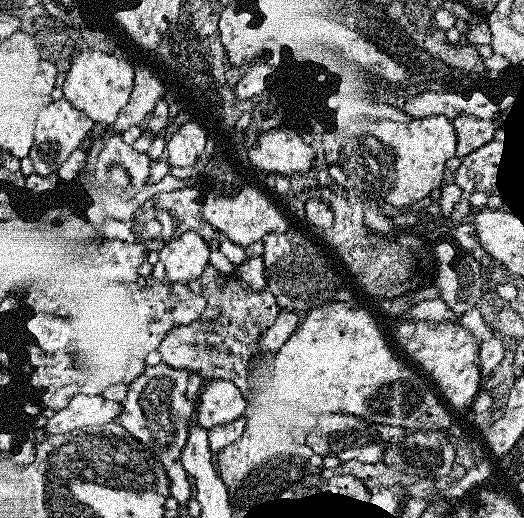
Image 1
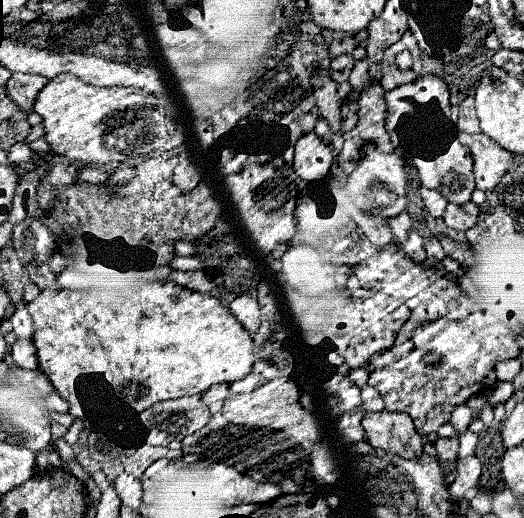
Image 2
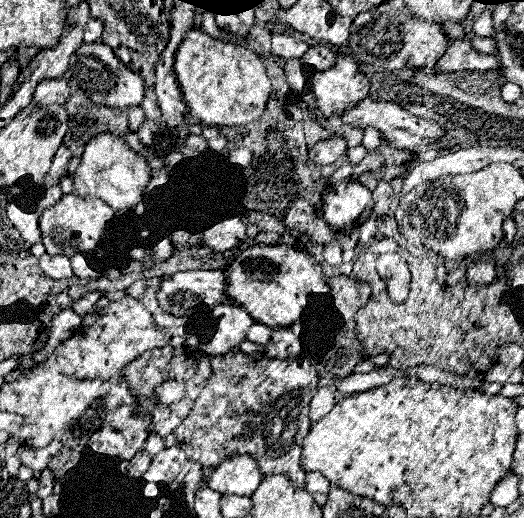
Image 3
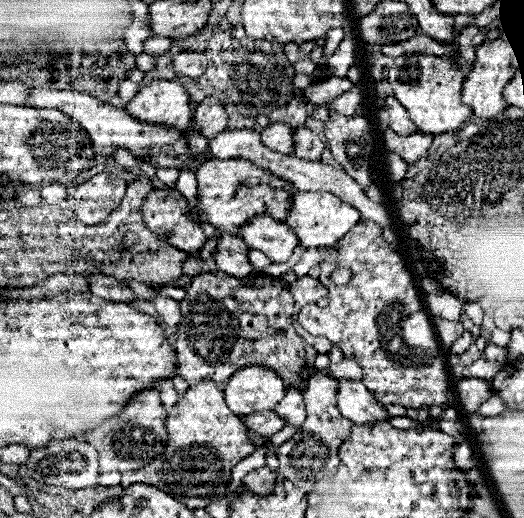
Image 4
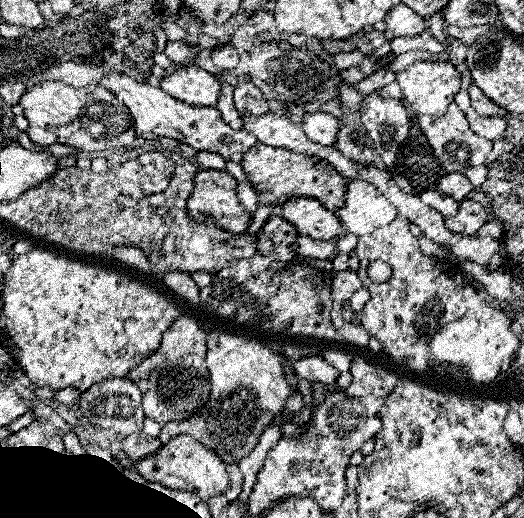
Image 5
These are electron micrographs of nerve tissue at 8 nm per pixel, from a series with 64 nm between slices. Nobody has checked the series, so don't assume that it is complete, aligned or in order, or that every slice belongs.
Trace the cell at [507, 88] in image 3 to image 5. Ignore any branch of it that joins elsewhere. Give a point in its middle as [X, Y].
[63, 2]

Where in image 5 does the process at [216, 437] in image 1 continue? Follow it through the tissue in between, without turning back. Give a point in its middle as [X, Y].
[314, 370]

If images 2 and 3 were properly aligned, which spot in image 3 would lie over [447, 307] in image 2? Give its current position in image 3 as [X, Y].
[80, 366]

